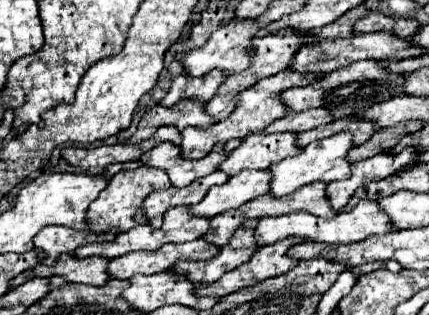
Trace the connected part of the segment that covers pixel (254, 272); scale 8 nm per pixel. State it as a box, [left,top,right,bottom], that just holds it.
[197,237,305,297]

